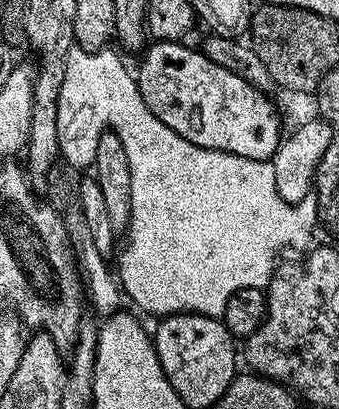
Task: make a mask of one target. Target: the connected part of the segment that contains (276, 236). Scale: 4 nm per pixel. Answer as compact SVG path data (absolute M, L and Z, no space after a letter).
M133 73L127 77L121 77L119 82L121 91L121 105L118 109L95 109L98 117L105 117L113 126L112 130L122 139L126 147L127 159L130 160L131 171L131 217L127 230L125 250L121 253L121 262L115 265L115 273L119 278L119 284L124 296L129 297L138 305L136 308L142 314L154 313L154 318L160 319L171 313L198 313L204 317L224 318L229 300L241 289L264 290L275 272L277 261L277 248L288 239L289 233L297 229L300 221L309 221L318 216L318 204L316 200L306 199L300 205L288 205L281 197L275 183L275 171L269 161L256 161L230 153L220 153L214 149L204 149L179 135L167 123L163 123L147 107L147 103L141 98L141 92L137 90L137 78Z

